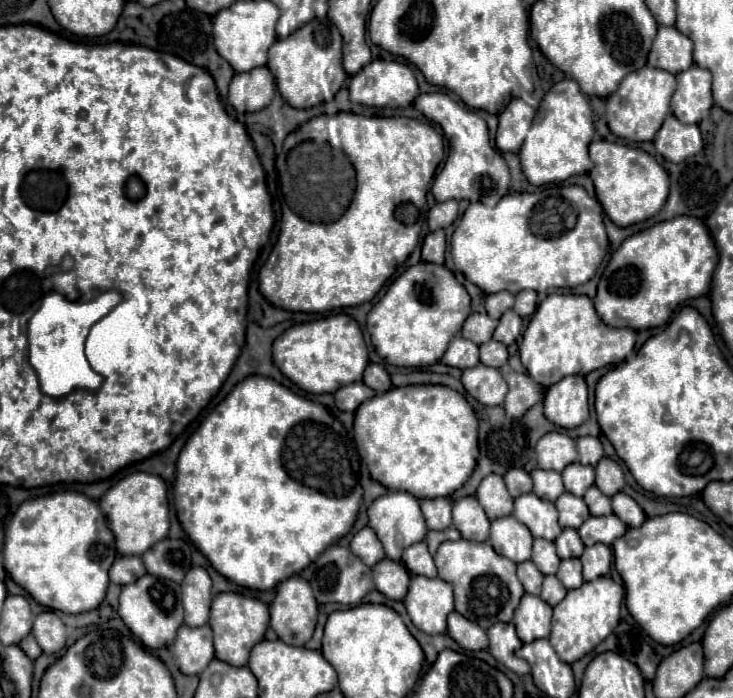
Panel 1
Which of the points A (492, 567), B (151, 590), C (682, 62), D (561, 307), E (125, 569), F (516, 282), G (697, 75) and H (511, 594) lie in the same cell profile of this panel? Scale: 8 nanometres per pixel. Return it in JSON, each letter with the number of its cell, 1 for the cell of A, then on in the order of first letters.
{"A":1,"B":2,"C":3,"D":4,"E":5,"F":6,"G":7,"H":1}

